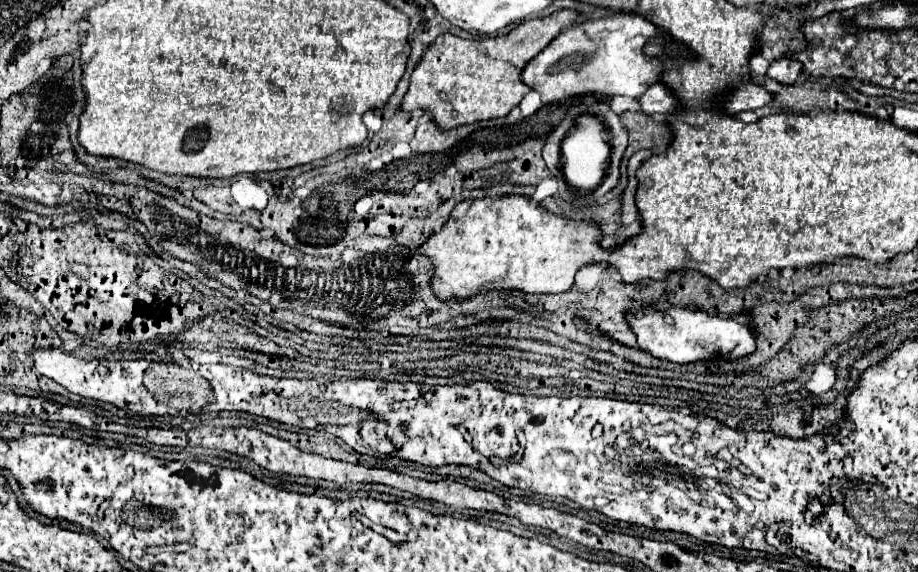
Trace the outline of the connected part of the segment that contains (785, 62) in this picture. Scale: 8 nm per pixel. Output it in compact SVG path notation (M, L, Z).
M787 56L773 60L769 70L767 70L769 78L773 78L777 82L783 82L783 84L795 84L799 74L801 74L801 64L797 60L787 58Z

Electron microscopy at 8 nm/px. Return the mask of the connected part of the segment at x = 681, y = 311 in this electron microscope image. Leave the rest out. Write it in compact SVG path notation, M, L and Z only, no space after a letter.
M641 308L629 312L627 316L639 348L649 352L655 358L677 362L677 364L691 364L691 362L707 362L707 360L739 360L743 356L753 354L757 348L757 338L749 326L739 324L731 318L721 318L717 314L703 314L701 310L689 308L669 308L667 312L659 312L653 308Z

